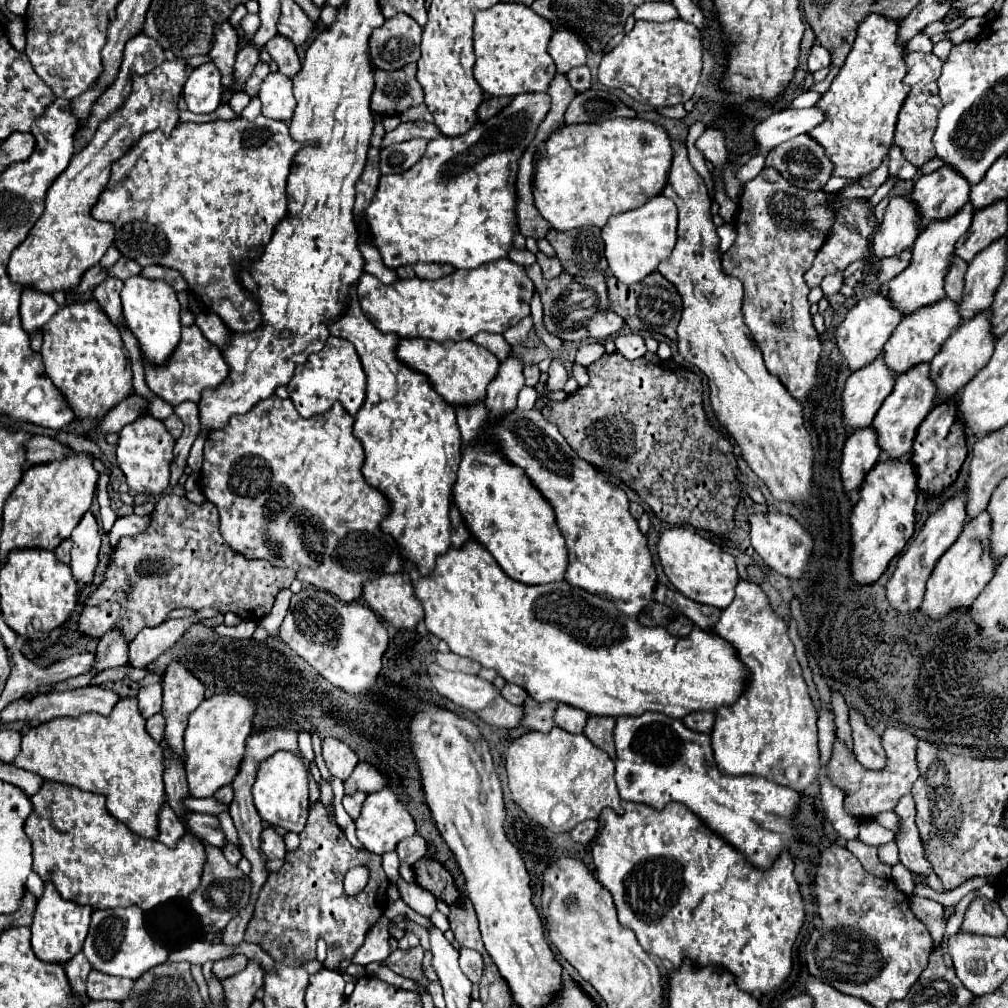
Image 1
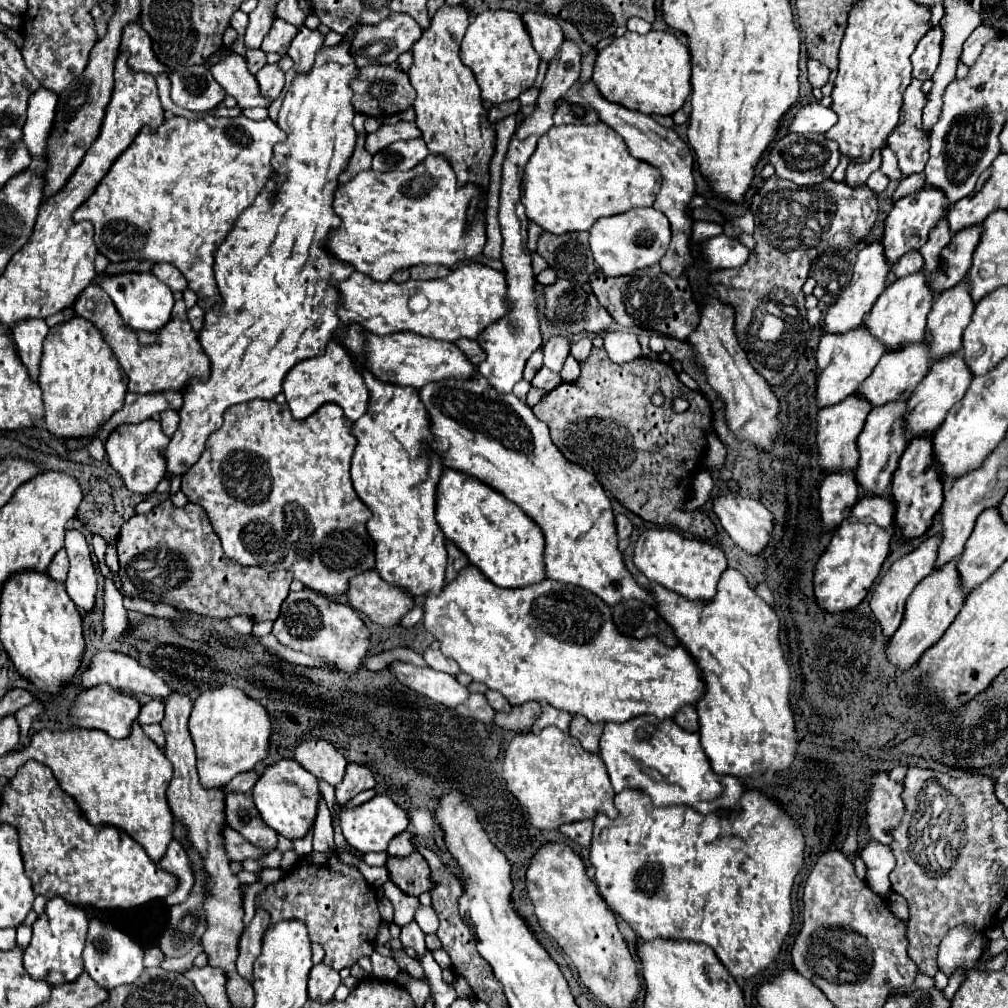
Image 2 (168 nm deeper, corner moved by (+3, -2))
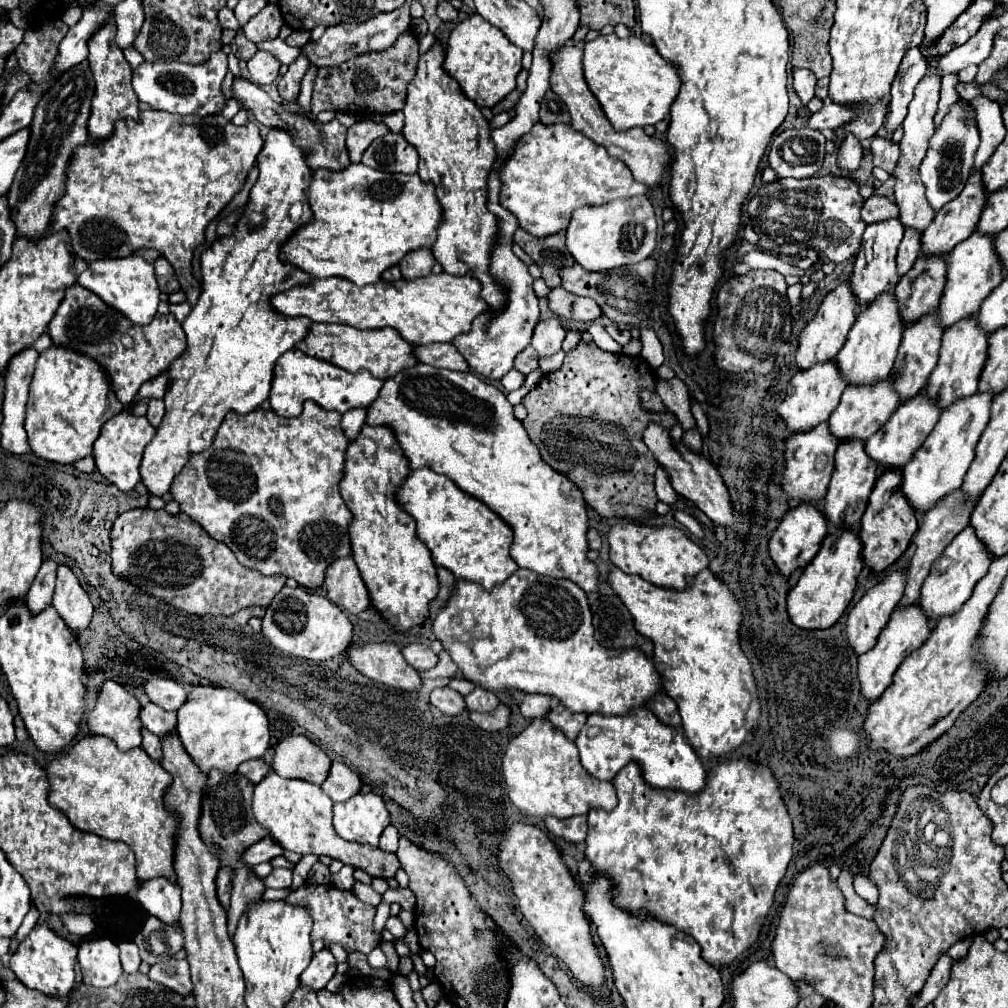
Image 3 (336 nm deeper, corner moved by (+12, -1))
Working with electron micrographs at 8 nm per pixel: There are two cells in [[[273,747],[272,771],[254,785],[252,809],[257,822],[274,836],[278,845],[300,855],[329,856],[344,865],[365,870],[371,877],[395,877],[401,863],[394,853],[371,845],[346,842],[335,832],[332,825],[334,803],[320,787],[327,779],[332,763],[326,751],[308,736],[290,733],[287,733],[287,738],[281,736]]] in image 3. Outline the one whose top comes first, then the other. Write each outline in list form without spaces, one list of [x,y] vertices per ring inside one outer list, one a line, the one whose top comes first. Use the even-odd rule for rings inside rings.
[[[287,733],[287,738],[281,736],[273,747],[272,771],[281,778],[305,780],[317,785],[327,779],[331,758],[308,736]]]
[[[269,771],[262,782],[254,785],[253,815],[283,849],[300,855],[329,856],[332,860],[340,860],[344,865],[365,870],[371,877],[395,877],[401,863],[394,853],[384,852],[371,845],[346,842],[338,836],[332,825],[333,806],[333,801],[320,785],[305,780],[281,778],[273,771]]]

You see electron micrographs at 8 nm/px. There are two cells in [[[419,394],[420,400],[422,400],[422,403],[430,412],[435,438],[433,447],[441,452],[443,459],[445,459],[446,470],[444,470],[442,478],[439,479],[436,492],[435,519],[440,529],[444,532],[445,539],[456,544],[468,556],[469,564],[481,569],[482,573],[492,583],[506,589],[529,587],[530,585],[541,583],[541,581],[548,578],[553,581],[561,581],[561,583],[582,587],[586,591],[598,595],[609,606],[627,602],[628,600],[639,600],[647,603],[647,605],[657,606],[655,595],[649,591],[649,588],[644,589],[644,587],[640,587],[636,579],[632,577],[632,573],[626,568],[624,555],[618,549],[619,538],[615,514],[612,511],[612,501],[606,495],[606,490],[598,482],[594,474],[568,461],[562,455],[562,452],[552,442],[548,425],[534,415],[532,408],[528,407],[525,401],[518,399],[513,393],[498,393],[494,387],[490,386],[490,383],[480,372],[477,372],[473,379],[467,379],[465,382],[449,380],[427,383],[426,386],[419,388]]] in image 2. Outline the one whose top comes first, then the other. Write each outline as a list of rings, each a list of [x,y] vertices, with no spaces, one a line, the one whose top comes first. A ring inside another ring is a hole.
[[[480,372],[465,382],[449,380],[427,383],[419,388],[419,394],[420,400],[430,412],[435,438],[433,447],[443,455],[445,467],[477,477],[500,491],[507,499],[511,499],[540,524],[546,543],[544,559],[548,579],[582,587],[598,595],[609,606],[628,600],[639,600],[647,605],[657,606],[655,595],[649,588],[640,587],[626,568],[624,555],[618,549],[619,538],[612,501],[606,495],[606,490],[594,474],[562,455],[552,442],[548,425],[534,415],[525,401],[518,399],[513,393],[498,393]]]
[[[446,468],[438,482],[435,519],[444,532],[445,539],[456,544],[468,556],[469,564],[481,569],[482,573],[498,587],[523,588],[547,579],[544,559],[546,543],[540,524],[524,513],[524,510],[511,499],[507,499],[500,491],[496,491],[477,477]]]

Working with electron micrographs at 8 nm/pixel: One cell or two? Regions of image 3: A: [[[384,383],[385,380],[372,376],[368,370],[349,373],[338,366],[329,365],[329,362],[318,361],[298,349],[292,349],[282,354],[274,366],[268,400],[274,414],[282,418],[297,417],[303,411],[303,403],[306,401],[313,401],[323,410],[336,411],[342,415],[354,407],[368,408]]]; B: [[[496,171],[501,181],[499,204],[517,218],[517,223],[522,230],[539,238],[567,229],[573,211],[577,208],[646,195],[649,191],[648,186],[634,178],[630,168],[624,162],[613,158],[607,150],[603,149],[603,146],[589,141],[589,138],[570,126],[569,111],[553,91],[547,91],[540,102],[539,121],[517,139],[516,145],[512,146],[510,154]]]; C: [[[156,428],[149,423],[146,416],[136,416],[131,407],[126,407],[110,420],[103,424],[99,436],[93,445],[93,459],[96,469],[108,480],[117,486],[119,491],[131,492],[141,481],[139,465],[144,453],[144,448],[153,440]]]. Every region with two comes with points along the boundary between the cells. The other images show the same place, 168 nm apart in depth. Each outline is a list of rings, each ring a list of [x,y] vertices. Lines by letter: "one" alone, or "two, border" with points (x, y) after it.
A: one
B: two, border (539, 121), (542, 123), (561, 122), (569, 125)
C: one

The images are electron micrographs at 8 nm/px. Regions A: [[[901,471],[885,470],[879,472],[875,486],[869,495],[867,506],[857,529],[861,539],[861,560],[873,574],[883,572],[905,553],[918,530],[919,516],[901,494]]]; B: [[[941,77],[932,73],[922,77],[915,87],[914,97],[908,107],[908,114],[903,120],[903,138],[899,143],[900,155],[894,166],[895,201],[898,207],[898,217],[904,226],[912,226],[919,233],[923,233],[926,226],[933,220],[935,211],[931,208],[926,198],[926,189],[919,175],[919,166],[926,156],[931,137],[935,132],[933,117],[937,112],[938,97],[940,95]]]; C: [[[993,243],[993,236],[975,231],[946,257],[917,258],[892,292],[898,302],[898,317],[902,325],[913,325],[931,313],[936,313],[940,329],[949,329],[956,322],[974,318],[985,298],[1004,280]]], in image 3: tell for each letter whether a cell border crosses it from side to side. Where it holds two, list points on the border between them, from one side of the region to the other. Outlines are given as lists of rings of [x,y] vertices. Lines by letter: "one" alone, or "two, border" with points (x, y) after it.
A: one
B: one
C: two, border (946, 257), (945, 280), (941, 295), (937, 300), (936, 312)

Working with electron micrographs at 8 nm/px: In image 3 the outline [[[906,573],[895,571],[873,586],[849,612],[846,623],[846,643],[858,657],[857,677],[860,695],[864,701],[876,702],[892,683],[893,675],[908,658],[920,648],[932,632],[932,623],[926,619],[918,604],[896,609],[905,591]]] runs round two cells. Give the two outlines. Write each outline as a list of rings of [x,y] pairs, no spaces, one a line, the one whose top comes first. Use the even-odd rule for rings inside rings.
[[[895,571],[889,576],[873,586],[865,596],[859,600],[849,612],[846,623],[846,643],[853,650],[853,653],[859,657],[865,652],[873,649],[878,640],[879,634],[885,629],[891,615],[896,609],[897,603],[902,598],[902,591],[905,591],[906,573],[904,571]]]
[[[913,604],[904,609],[895,609],[887,626],[881,631],[873,649],[858,657],[857,677],[860,685],[860,695],[864,701],[876,702],[892,683],[893,675],[908,658],[909,654],[920,648],[932,632],[932,623],[926,619],[918,604]]]

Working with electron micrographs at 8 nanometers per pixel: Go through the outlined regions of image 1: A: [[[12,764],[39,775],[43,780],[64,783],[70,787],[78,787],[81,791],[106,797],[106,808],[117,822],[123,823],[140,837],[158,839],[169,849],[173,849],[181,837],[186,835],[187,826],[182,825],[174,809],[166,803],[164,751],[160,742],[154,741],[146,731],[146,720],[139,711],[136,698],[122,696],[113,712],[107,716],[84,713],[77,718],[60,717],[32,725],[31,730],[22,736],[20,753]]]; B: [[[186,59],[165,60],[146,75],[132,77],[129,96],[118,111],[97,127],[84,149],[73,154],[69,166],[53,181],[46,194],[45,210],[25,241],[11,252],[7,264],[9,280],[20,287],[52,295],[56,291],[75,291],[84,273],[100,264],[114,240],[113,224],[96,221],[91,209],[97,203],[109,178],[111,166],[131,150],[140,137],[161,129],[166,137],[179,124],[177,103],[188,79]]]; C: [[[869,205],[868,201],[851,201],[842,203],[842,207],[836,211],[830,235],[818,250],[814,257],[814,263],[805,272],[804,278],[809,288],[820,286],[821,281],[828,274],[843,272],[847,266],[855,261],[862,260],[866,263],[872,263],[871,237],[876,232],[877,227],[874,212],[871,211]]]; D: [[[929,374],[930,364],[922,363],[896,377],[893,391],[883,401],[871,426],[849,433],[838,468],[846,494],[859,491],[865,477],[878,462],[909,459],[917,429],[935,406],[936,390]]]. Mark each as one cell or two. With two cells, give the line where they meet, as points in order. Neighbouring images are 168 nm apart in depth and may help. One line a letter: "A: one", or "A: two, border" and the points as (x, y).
A: two, border (165, 801), (159, 809), (157, 818), (157, 838)
B: one
C: one
D: two, border (870, 427), (875, 431), (881, 460)

